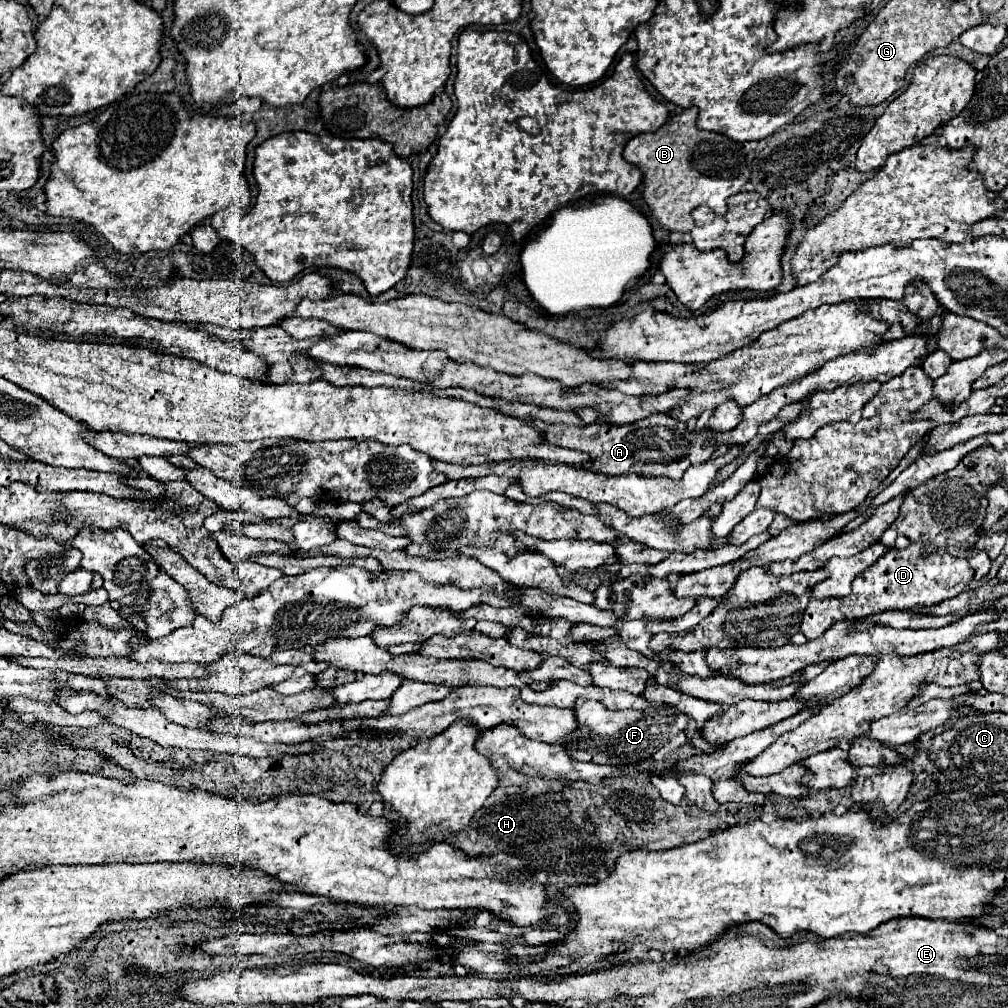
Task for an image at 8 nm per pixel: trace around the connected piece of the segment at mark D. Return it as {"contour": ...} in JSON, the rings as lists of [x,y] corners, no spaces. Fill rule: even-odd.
{"contour":[[[910,544],[908,548],[892,548],[888,550],[878,562],[866,568],[862,574],[856,576],[852,584],[852,594],[846,598],[828,598],[828,600],[814,600],[810,598],[808,608],[802,618],[802,634],[808,640],[820,638],[834,622],[848,618],[866,618],[886,610],[914,610],[916,606],[934,606],[946,598],[952,598],[966,590],[968,582],[974,578],[974,570],[970,568],[966,558],[952,558],[952,556],[920,556],[922,544]]]}

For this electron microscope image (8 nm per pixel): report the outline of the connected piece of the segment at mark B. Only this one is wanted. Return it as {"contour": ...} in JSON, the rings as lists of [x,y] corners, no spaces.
{"contour":[[[696,106],[674,114],[660,130],[650,134],[636,134],[624,146],[624,160],[638,166],[644,178],[644,200],[652,216],[666,230],[690,232],[694,228],[692,210],[706,204],[716,214],[726,212],[726,200],[740,192],[750,180],[750,170],[744,160],[742,144],[724,134],[696,128]]]}

